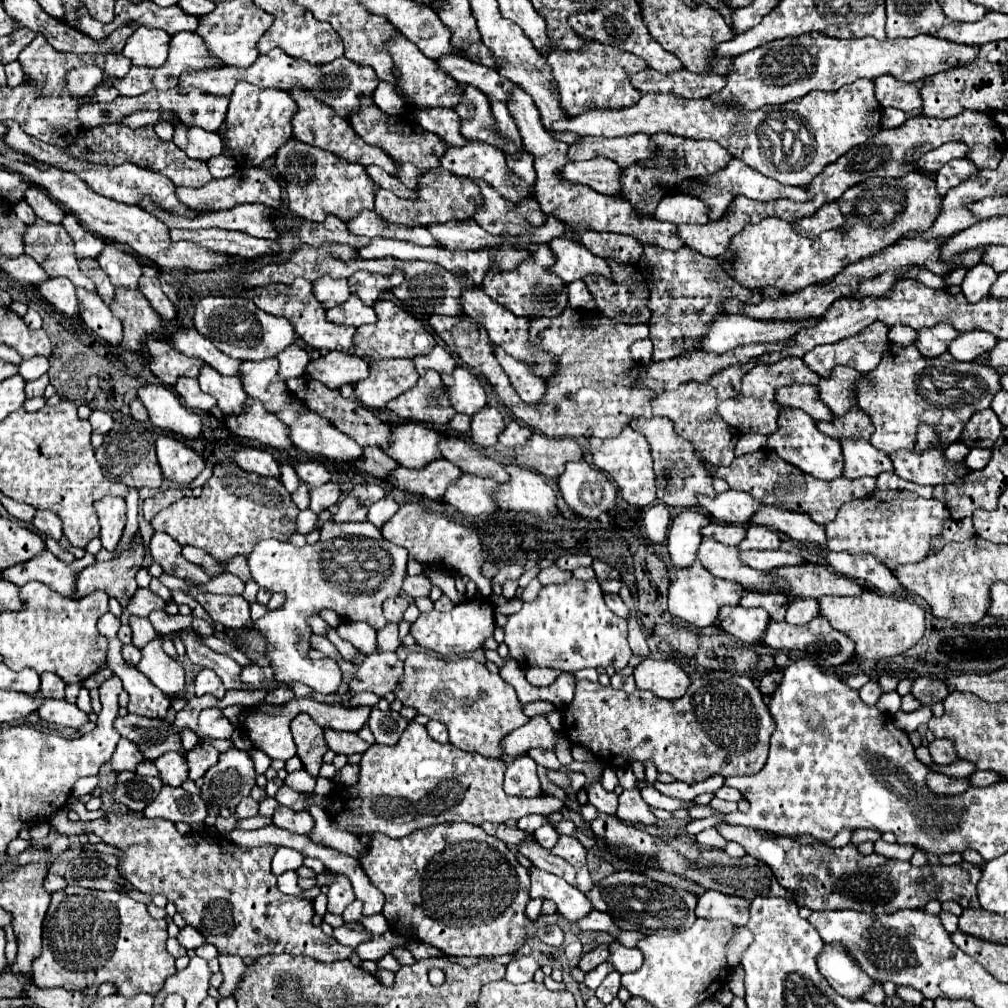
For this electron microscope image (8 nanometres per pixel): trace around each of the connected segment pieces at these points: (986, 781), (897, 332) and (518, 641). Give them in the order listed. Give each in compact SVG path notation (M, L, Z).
M975 771L969 777L971 785L991 785L991 783L997 783L997 781L1001 781L1001 777L997 777L995 773L985 773L985 771Z
M893 325L889 329L889 341L891 343L899 343L899 345L911 345L913 343L913 337L915 337L915 331L909 329L907 325Z
M571 579L565 585L543 587L539 597L523 603L519 613L507 617L505 643L509 655L523 667L551 667L579 671L585 667L623 669L633 655L627 643L627 621L617 617L603 601L597 579Z

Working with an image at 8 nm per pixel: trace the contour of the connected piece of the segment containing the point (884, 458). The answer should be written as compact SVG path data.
M841 439L845 457L843 477L857 479L863 475L877 477L883 471L893 471L893 463L887 453L881 453L865 439Z

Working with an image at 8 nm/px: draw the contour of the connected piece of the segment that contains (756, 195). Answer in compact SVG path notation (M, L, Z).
M731 159L727 163L727 167L719 169L717 173L711 175L703 175L703 177L695 177L695 179L685 179L677 185L677 191L683 195L691 195L695 199L701 199L703 203L707 203L709 207L709 219L719 219L721 213L725 213L729 201L735 195L747 195L749 199L757 199L757 201L771 201L771 199L791 199L791 201L807 201L811 195L803 189L803 187L789 187L789 185L781 185L775 179L765 177L763 173L747 167L741 159Z

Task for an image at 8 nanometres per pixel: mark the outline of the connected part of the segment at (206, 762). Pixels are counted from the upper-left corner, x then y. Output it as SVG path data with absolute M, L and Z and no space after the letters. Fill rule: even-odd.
M199 741L187 755L185 755L187 763L189 763L189 779L199 779L205 775L205 771L213 765L217 765L219 761L219 751L205 741Z

